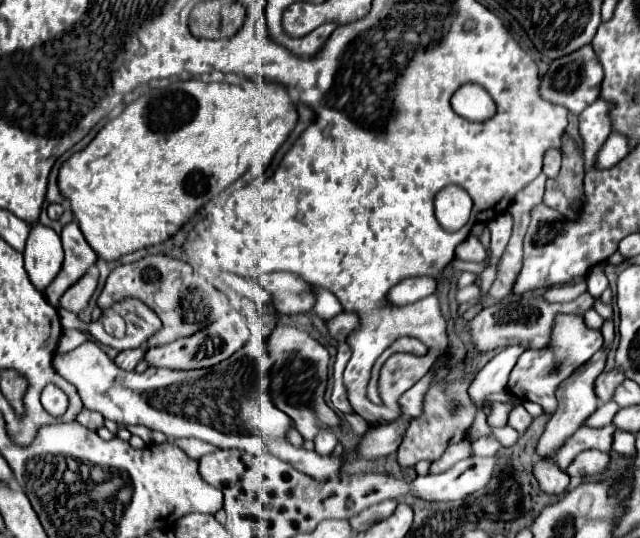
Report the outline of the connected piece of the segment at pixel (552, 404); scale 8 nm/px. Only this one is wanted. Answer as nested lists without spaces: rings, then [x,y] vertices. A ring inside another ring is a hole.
[[[557,315],[551,329],[551,341],[543,349],[527,349],[519,357],[515,369],[511,371],[507,389],[519,397],[529,399],[533,403],[539,403],[547,415],[553,414],[558,401],[556,391],[579,365],[583,365],[587,359],[591,359],[593,353],[597,353],[603,345],[603,335],[599,329],[591,329],[585,325],[583,317],[579,315]]]

